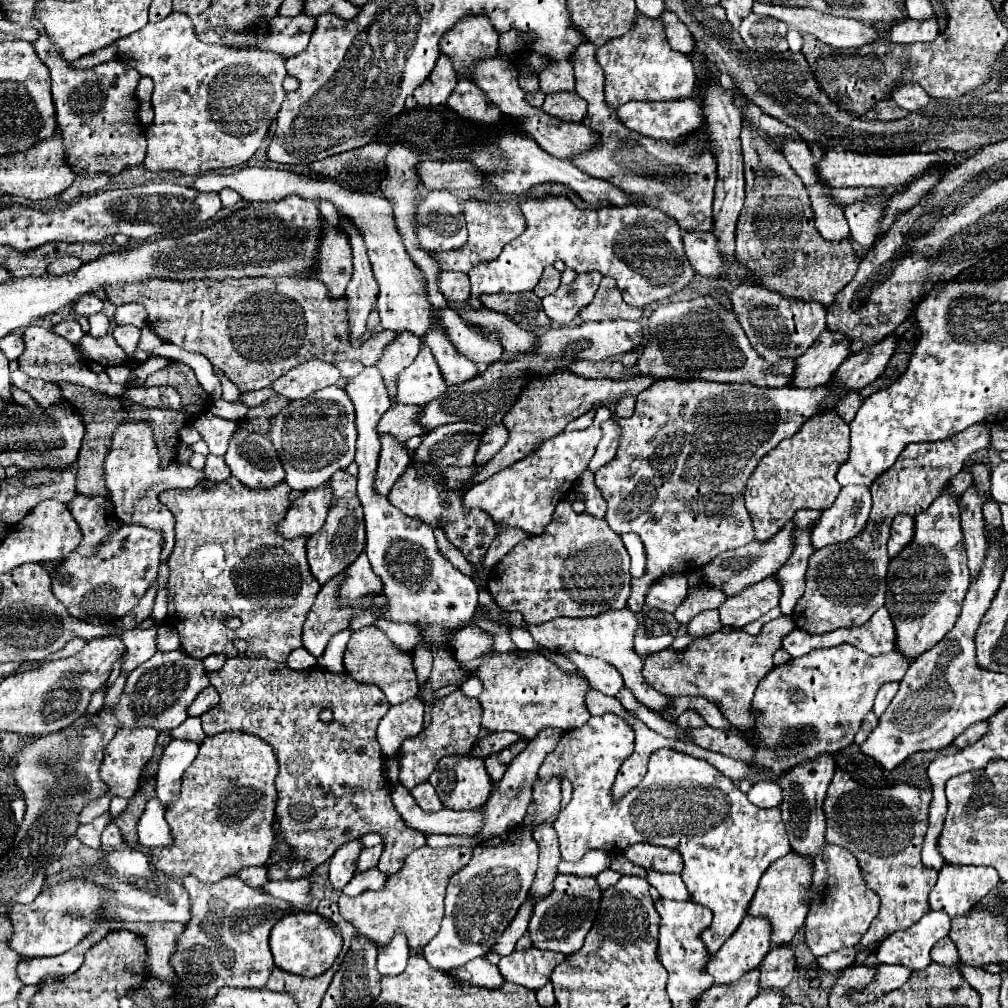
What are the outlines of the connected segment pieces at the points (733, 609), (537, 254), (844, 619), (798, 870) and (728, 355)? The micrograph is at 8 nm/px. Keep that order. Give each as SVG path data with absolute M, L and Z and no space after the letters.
M768 577L748 589L744 589L740 595L726 599L718 613L724 627L740 629L752 621L756 621L760 615L766 615L770 609L778 605L780 599L780 585Z
M526 197L520 203L520 209L526 217L526 231L510 241L502 253L488 261L486 265L476 265L468 273L472 283L472 295L480 297L484 293L524 293L532 291L540 281L544 267L552 265L554 261L564 261L566 267L574 269L576 273L586 271L600 271L606 277L616 279L616 287L622 293L624 301L632 307L646 307L660 299L666 299L678 291L682 291L696 271L688 265L688 257L684 257L684 245L678 223L636 223L636 205L626 207L604 207L604 209L588 209L580 211L572 203L564 203L564 197Z
M984 423L972 425L964 429L964 433L956 433L956 437L948 437L948 441L908 445L908 449L904 449L904 453L900 453L896 459L896 465L882 473L870 487L874 505L864 533L858 533L854 539L844 543L816 549L812 553L806 571L806 591L792 611L796 627L812 635L822 635L840 627L862 625L868 621L872 613L884 605L886 569L890 561L886 541L892 519L898 513L908 513L914 517L928 509L932 501L944 491L946 483L956 473L960 473L970 455L974 451L986 449L988 445L988 425Z
M788 853L786 857L774 861L764 877L760 879L760 889L748 905L748 915L764 917L772 925L772 947L782 947L792 941L796 931L804 925L804 917L808 913L808 887L812 883L812 863L796 853Z
M696 297L692 301L670 301L666 305L660 305L654 309L654 313L648 317L648 333L646 333L646 345L644 353L632 367L624 367L620 361L578 361L568 367L568 371L578 373L582 377L594 377L594 379L630 379L630 377L652 377L652 379L702 379L702 381L714 381L714 383L752 383L758 387L786 387L792 381L794 373L794 359L778 361L776 365L768 365L750 345L746 339L740 323L736 317L726 311L714 297Z

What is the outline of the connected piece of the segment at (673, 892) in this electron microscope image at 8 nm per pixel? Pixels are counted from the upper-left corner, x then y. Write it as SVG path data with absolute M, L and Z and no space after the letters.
M648 869L646 881L660 893L664 899L676 899L676 901L686 901L690 899L686 885L682 883L680 875L666 875L666 873L656 873L654 869Z

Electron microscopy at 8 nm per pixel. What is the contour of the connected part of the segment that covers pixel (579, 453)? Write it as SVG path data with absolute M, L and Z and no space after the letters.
M600 407L596 411L594 423L588 429L560 433L560 437L546 441L534 453L530 453L530 457L524 457L512 467L498 471L484 483L474 485L462 497L464 509L482 509L492 517L498 529L514 527L526 531L528 535L544 533L546 525L552 521L552 513L558 501L562 501L568 495L568 491L576 483L576 477L580 477L580 473L588 467L596 445L602 439L600 425L606 419L610 419L608 407Z

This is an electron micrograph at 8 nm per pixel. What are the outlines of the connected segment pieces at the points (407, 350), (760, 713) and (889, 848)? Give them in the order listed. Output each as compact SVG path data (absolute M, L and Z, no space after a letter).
M408 331L396 333L394 341L384 347L384 353L382 353L380 361L376 363L376 367L380 369L380 373L384 377L384 383L390 391L390 399L396 395L398 373L416 359L420 347L422 347L422 337L408 333Z
M846 643L832 649L816 649L804 657L790 659L788 663L774 667L760 681L754 693L754 699L750 703L750 711L754 715L754 731L748 743L756 751L752 765L746 761L710 751L710 749L702 749L694 743L686 743L686 741L682 743L682 741L662 737L656 731L648 729L640 719L632 717L620 705L616 697L608 697L600 691L590 691L586 697L590 715L616 713L636 729L636 737L638 737L638 751L632 757L628 757L628 761L622 763L618 777L612 785L612 801L622 799L632 787L636 787L642 781L646 773L646 761L650 753L658 747L668 747L668 749L686 753L690 757L710 761L710 765L714 765L720 773L724 773L724 777L732 781L748 779L752 785L760 781L776 781L776 777L786 773L788 769L802 765L804 761L814 761L816 757L824 753L834 755L854 741L854 735L858 733L862 719L866 717L866 713L872 711L874 697L880 685L888 681L900 681L908 665L910 665L908 659L900 655L898 651L872 657Z
M836 769L828 795L824 799L824 815L828 821L826 839L830 843L844 845L860 863L864 881L874 889L882 901L876 919L868 933L856 945L868 949L892 935L898 929L908 929L924 913L928 913L928 893L936 885L936 871L926 869L920 861L920 849L924 833L928 829L928 805L932 801L932 789L904 785L864 787L856 783L846 771Z

